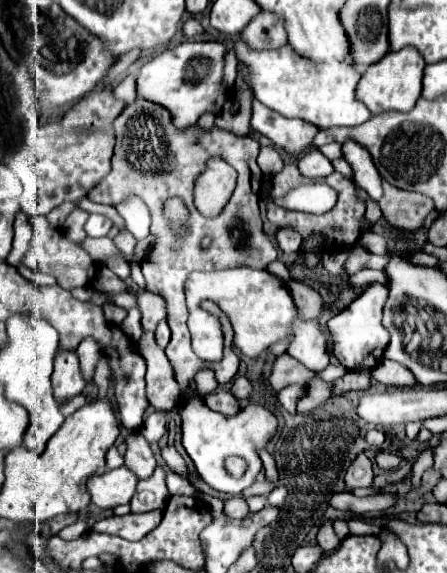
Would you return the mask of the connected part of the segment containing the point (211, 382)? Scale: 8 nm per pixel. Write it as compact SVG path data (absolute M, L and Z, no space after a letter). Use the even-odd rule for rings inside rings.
M199 369L193 379L195 379L197 391L199 391L201 395L213 393L213 391L217 389L217 381L215 381L215 375L211 373L211 369Z

